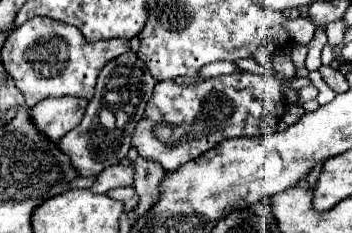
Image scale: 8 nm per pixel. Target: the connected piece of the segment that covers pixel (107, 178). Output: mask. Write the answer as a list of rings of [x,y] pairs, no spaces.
[[[112,165],[112,167],[106,167],[104,171],[98,173],[98,177],[96,177],[96,181],[94,181],[94,185],[90,189],[94,193],[106,193],[106,191],[116,189],[116,187],[132,185],[132,179],[134,179],[132,167]]]

